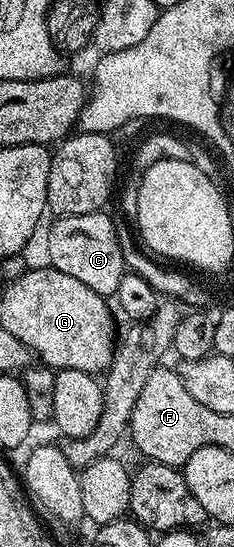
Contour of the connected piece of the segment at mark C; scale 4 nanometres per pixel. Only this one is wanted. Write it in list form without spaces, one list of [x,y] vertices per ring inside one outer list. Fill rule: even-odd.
[[[101,210],[53,219],[52,229],[48,232],[47,263],[62,270],[62,274],[70,274],[70,278],[78,278],[82,286],[90,286],[90,290],[99,296],[112,298],[118,290],[118,282],[122,282],[126,265],[116,224],[106,213],[107,211]]]

